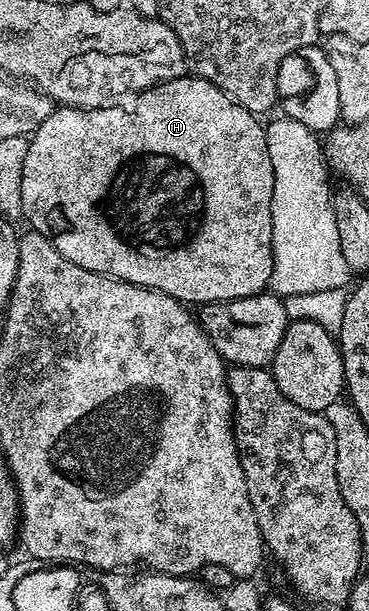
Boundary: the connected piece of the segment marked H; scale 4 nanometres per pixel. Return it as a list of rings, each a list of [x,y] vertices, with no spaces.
[[[183,77],[180,79],[169,79],[167,83],[159,83],[156,87],[148,87],[144,91],[137,92],[133,96],[134,103],[126,103],[123,107],[107,105],[104,107],[64,107],[59,106],[49,117],[40,124],[29,136],[28,157],[24,157],[24,177],[20,181],[20,197],[22,198],[22,215],[31,223],[33,230],[39,235],[43,235],[51,245],[60,252],[68,261],[80,265],[80,269],[88,269],[92,273],[101,275],[111,275],[113,279],[123,279],[125,283],[134,283],[138,287],[147,287],[160,293],[168,293],[168,297],[179,299],[181,303],[187,305],[205,305],[207,303],[231,303],[233,299],[243,299],[253,295],[263,294],[270,286],[270,274],[274,258],[272,257],[272,185],[274,184],[274,174],[272,173],[272,161],[268,157],[266,148],[266,132],[263,124],[254,116],[251,111],[236,105],[236,101],[228,98],[223,91],[216,89],[206,79],[197,77]]]

